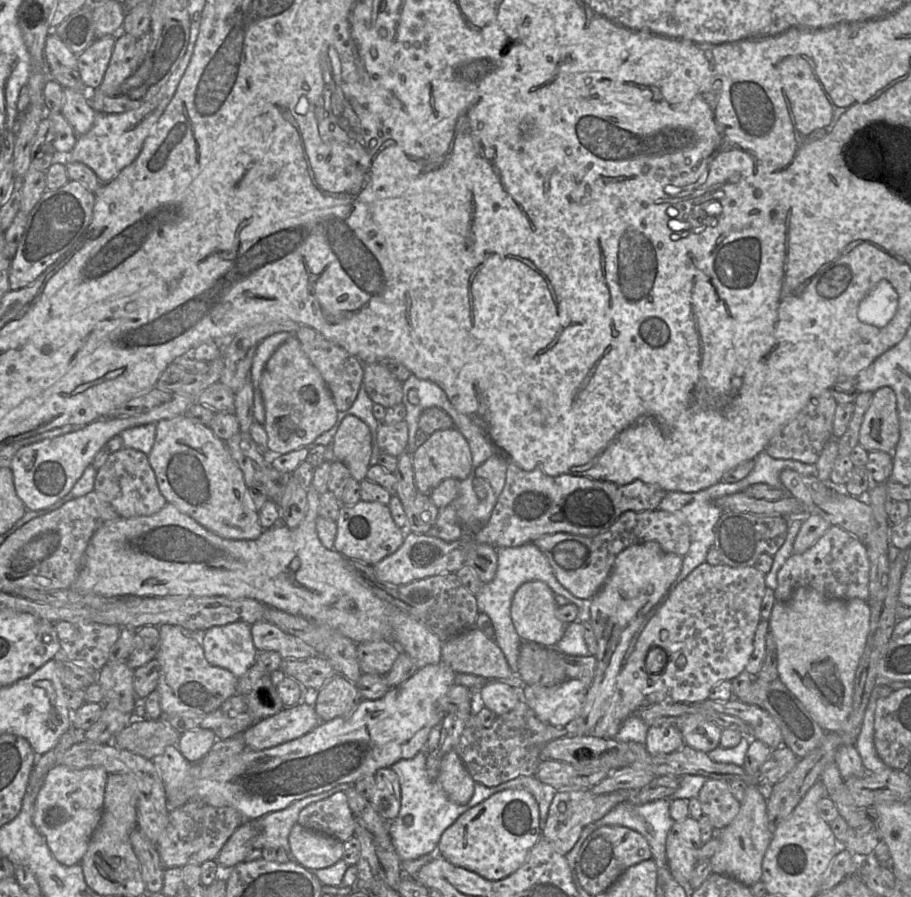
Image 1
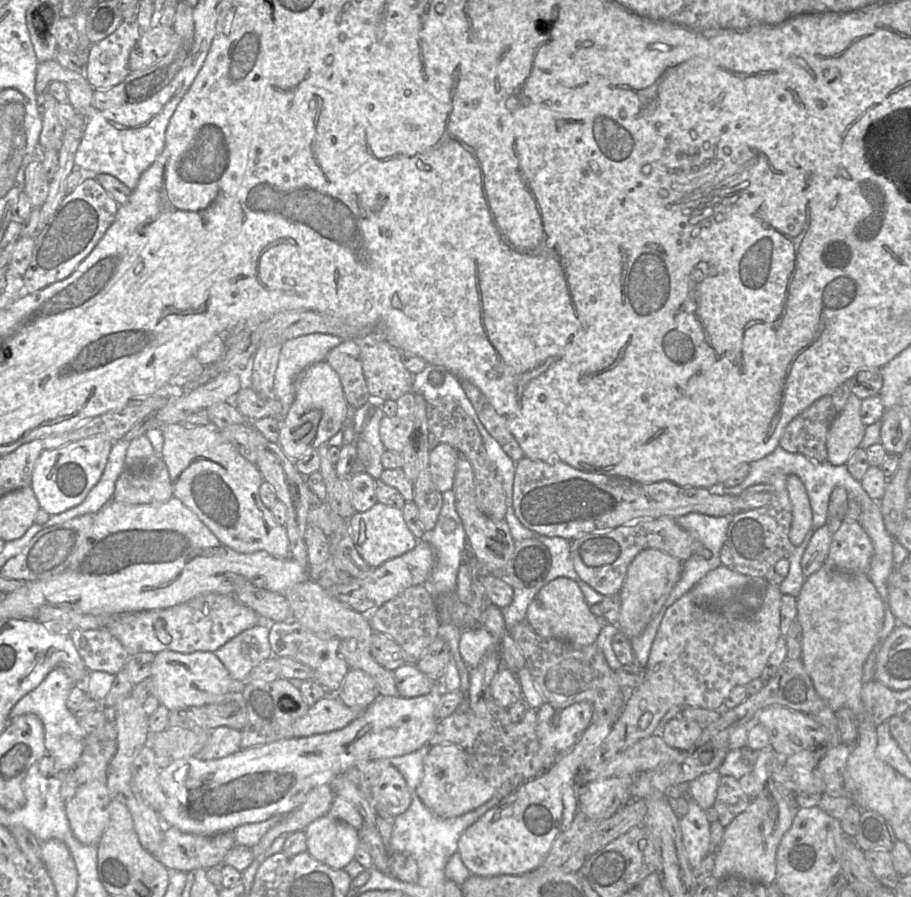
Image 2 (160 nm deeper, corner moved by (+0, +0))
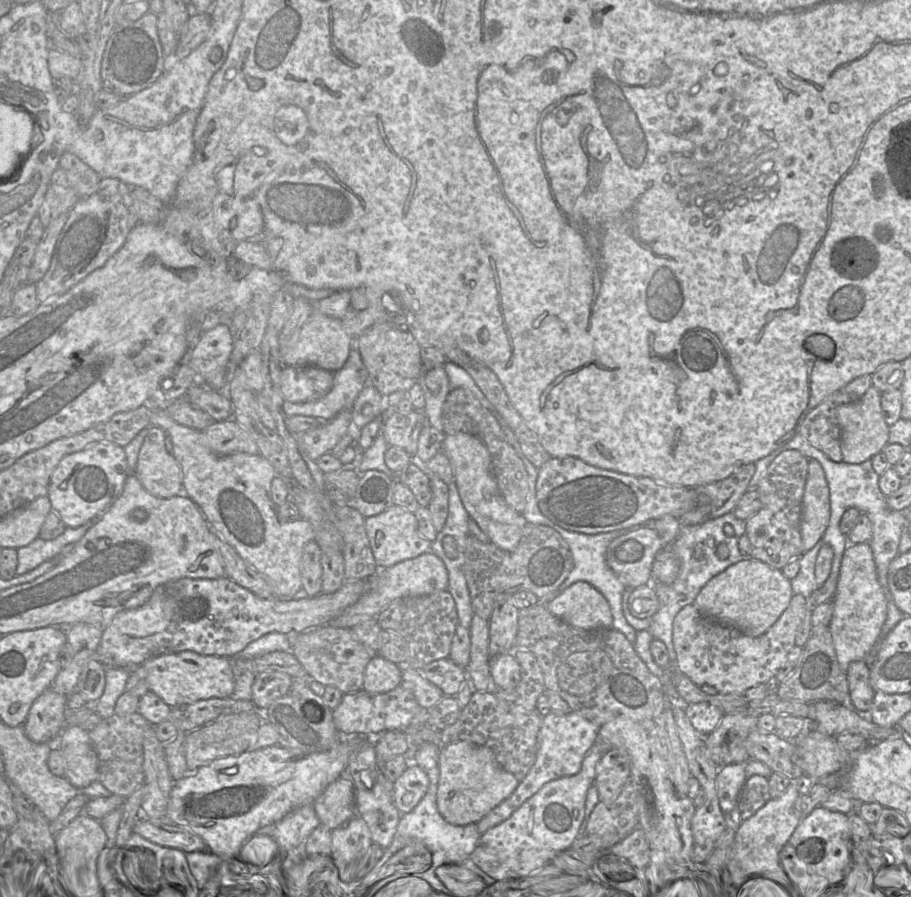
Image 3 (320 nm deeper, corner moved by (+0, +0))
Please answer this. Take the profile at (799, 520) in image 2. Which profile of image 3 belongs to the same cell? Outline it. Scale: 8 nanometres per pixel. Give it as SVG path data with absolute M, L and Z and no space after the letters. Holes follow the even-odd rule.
M809 460L800 523L803 554L821 540L830 520L830 490L824 469L817 460Z

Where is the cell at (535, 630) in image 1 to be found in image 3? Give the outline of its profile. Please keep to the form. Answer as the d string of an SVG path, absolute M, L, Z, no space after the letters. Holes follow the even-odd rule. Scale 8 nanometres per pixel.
M575 582L544 604L553 615L576 628L594 631L612 627L608 601L588 582Z

